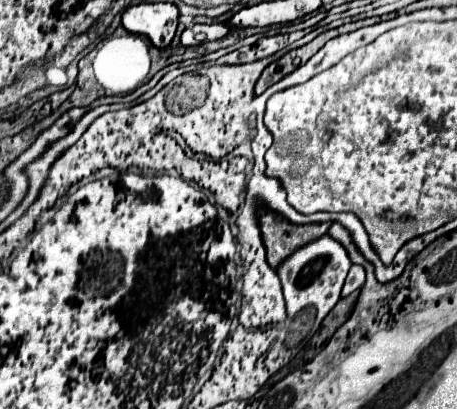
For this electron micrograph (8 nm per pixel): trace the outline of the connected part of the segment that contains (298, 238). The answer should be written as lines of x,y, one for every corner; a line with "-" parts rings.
261,211
259,219
263,241
267,247
267,261
273,269
277,269
289,255
293,255
303,245
323,237
331,225
291,225
269,211

